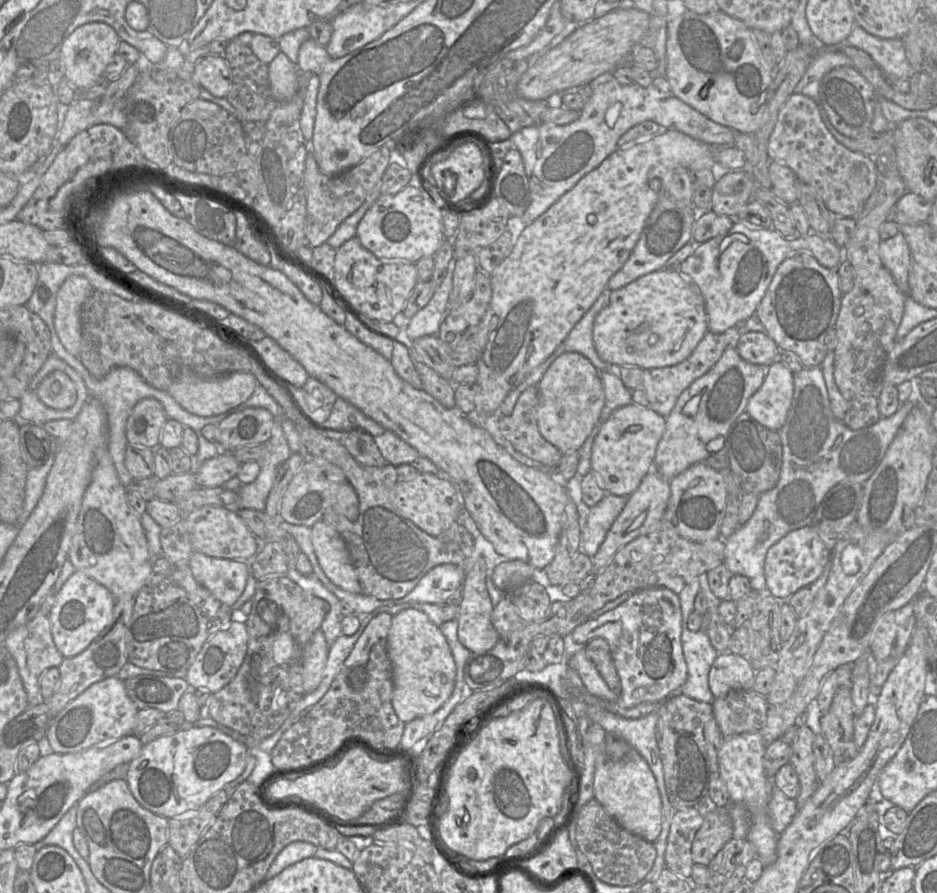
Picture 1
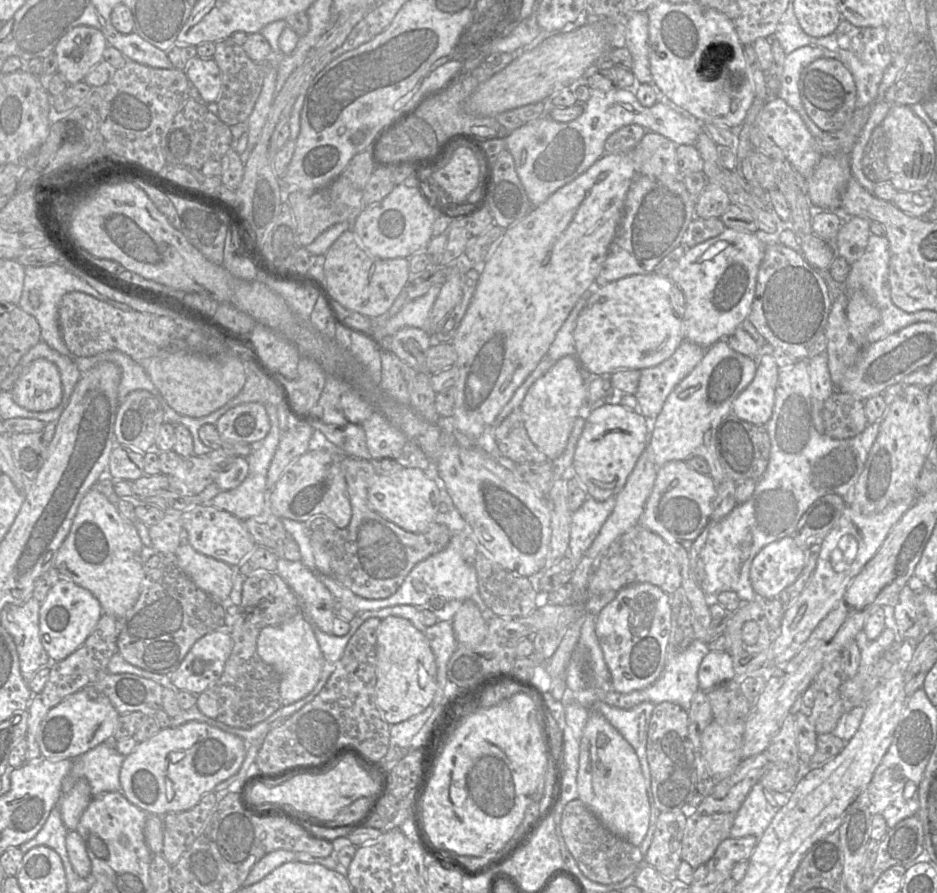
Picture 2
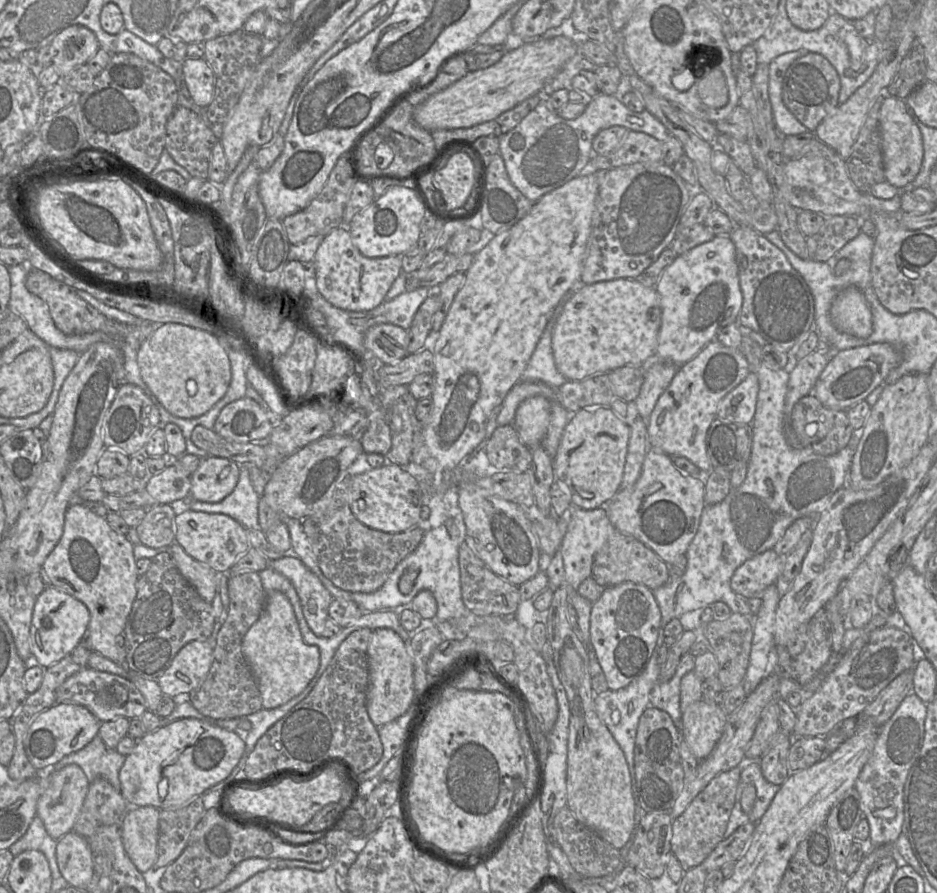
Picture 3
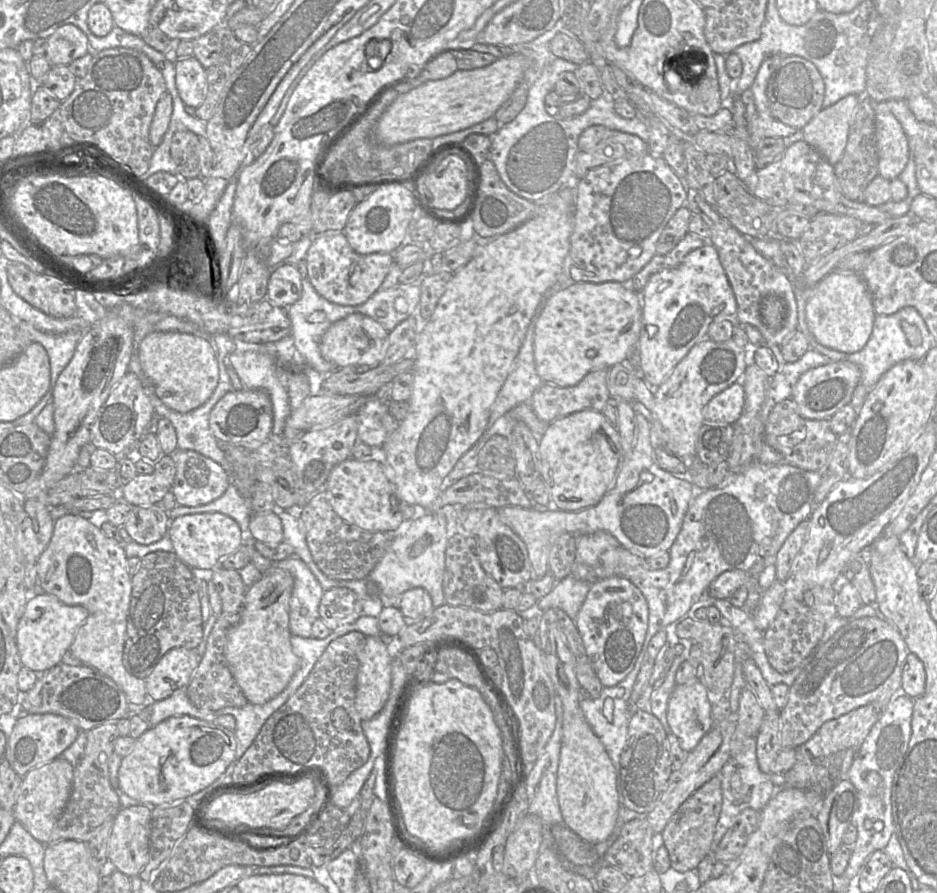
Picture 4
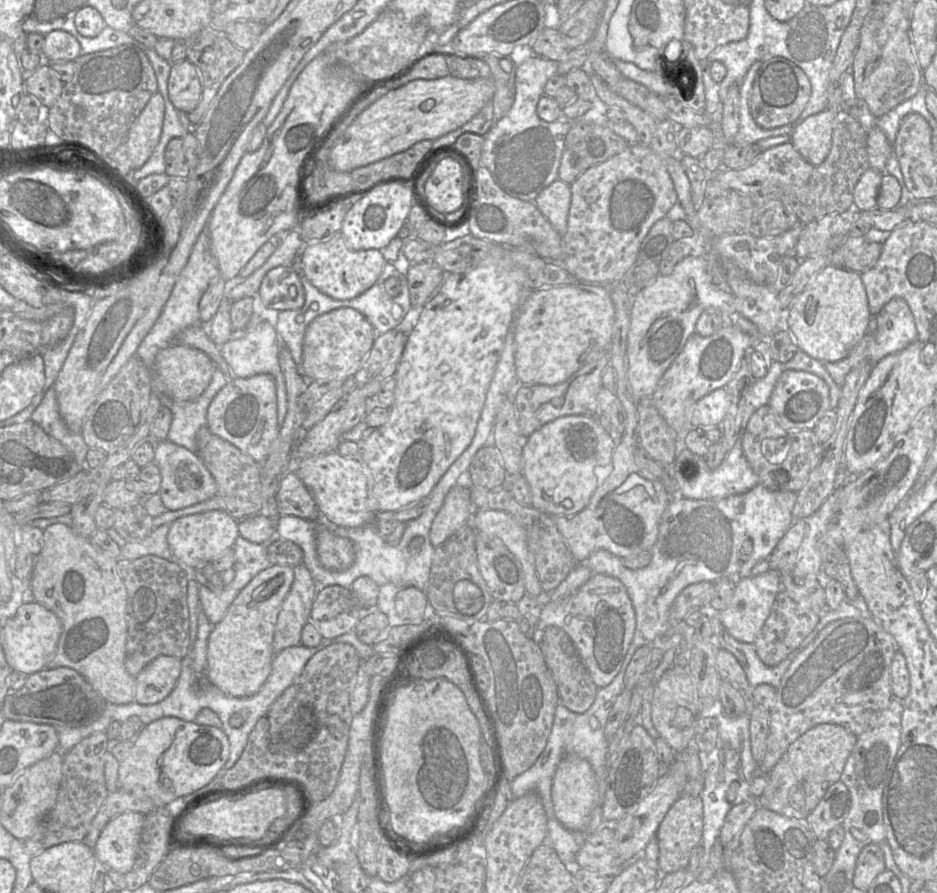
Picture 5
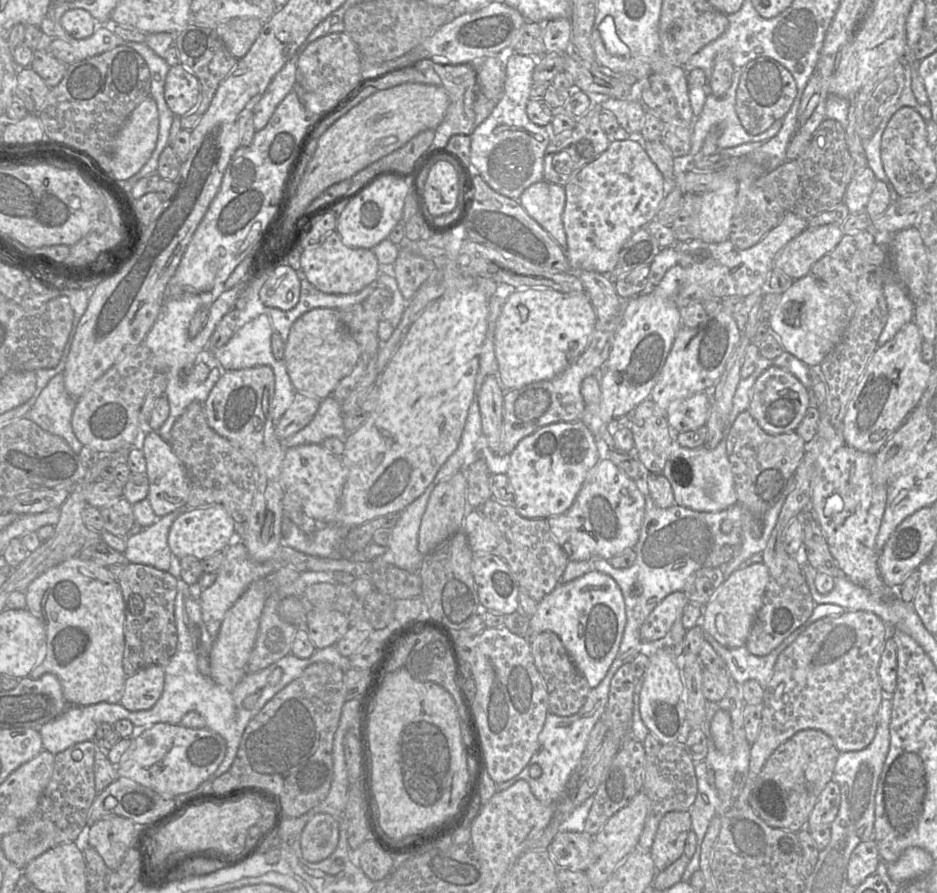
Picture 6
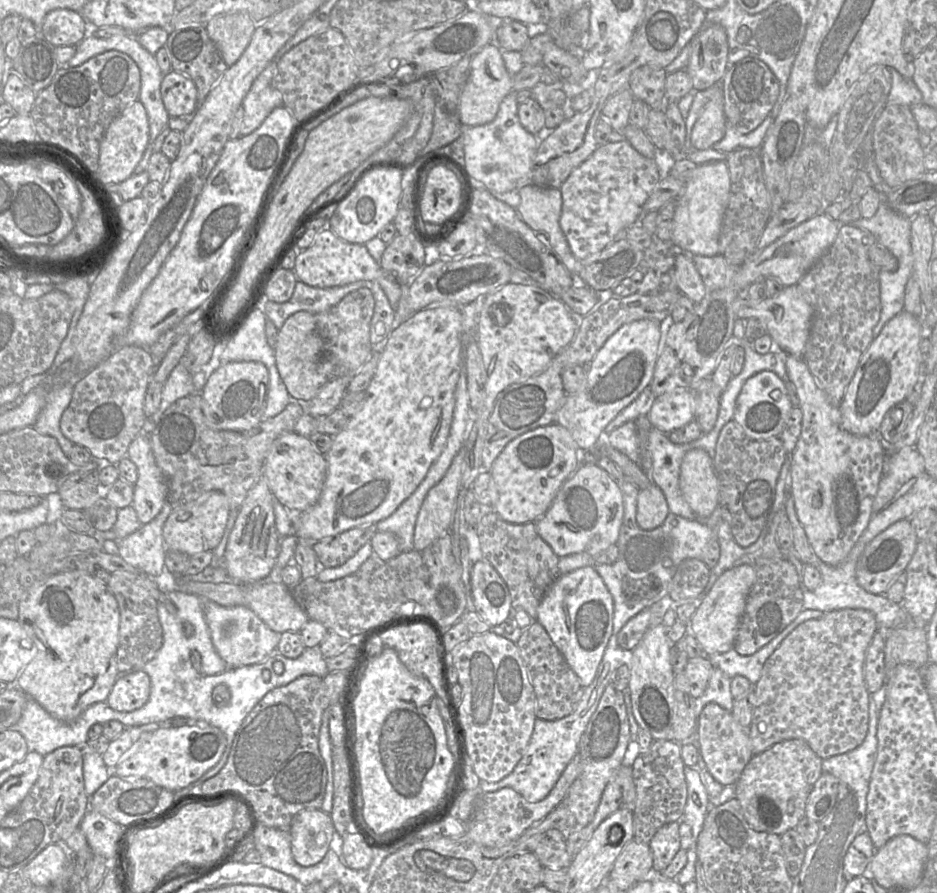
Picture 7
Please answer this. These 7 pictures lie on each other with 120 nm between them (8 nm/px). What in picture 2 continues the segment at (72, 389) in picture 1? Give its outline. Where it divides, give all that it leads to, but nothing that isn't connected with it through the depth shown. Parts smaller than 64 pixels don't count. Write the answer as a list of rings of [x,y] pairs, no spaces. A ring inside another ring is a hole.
[[[36,359],[15,381],[11,392],[14,401],[26,410],[52,410],[61,403],[63,397],[60,371],[51,361]]]

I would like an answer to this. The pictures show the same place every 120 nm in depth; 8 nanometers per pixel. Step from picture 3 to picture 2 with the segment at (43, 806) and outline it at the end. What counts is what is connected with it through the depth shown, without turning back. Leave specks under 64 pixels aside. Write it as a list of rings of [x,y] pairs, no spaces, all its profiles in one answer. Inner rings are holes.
[[[80,778],[67,793],[61,795],[56,807],[68,831],[76,829],[91,800],[91,788],[85,778]]]

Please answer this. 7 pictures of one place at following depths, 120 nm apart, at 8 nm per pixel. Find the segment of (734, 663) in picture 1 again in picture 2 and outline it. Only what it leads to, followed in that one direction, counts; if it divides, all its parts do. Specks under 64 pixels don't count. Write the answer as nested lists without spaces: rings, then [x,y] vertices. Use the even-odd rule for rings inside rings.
[[[709,652],[698,670],[700,689],[709,691],[726,681],[739,681],[731,656],[727,652]]]

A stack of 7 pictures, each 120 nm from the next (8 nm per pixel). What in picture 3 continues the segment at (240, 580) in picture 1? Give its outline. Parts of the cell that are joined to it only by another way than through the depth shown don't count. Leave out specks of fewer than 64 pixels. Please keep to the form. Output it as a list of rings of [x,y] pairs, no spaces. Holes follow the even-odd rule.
[[[176,541],[171,545],[171,551],[180,573],[205,601],[211,603],[218,588],[218,573],[221,572],[192,558]]]

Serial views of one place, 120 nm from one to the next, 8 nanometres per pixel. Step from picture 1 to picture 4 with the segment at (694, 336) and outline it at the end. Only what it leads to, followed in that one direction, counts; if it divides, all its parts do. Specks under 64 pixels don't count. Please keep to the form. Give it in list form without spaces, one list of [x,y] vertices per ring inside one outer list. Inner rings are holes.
[[[575,282],[541,304],[541,311],[533,317],[533,348],[536,371],[545,384],[574,386],[591,371],[626,363],[637,347],[642,328],[641,293],[621,282]]]

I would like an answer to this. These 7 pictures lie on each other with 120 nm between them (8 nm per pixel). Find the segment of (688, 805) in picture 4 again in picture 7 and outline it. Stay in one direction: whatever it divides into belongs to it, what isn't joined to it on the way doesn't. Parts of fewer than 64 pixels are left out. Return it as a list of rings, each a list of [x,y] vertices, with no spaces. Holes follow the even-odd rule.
[[[680,821],[665,824],[657,830],[651,839],[649,846],[652,851],[655,871],[664,871],[681,849],[679,825]]]

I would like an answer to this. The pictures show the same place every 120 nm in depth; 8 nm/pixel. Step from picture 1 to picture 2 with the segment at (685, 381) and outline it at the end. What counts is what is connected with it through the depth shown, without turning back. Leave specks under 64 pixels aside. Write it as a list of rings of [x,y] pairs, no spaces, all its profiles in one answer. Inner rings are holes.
[[[684,340],[668,359],[641,369],[635,392],[639,412],[655,420],[668,395],[702,360],[707,349]]]

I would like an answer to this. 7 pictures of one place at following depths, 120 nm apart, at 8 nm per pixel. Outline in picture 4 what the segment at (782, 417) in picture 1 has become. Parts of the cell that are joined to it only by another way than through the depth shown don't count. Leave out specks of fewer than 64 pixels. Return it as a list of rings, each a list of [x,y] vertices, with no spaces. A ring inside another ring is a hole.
[[[741,380],[716,394],[703,410],[704,421],[735,423],[745,403],[745,390]]]

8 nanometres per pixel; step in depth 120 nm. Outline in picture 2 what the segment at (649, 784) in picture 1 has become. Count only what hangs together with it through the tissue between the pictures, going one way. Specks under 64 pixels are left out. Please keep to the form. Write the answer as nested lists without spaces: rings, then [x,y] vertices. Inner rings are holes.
[[[588,709],[588,720],[580,740],[579,767],[577,773],[578,799],[613,834],[639,846],[649,829],[651,801],[639,758],[626,739],[598,712]]]

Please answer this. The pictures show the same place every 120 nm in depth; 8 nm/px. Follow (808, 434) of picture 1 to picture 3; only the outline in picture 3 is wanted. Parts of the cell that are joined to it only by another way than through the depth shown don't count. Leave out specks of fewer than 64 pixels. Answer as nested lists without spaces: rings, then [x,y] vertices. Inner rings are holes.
[[[762,353],[761,358],[757,356],[753,356],[752,354],[745,354],[745,357],[748,360],[748,363],[750,365],[750,372],[754,372],[757,375],[758,382],[759,382],[759,391],[757,396],[757,403],[756,403],[756,410],[755,415],[753,418],[753,421],[751,422],[752,430],[753,430],[753,441],[752,441],[752,450],[750,459],[747,464],[747,474],[746,478],[743,481],[743,483],[738,487],[732,487],[729,494],[719,503],[713,504],[713,505],[706,505],[703,509],[703,512],[701,514],[700,518],[700,524],[697,530],[696,535],[694,536],[693,540],[691,541],[687,552],[686,552],[686,568],[682,575],[680,576],[672,576],[669,581],[659,587],[656,588],[653,591],[653,595],[656,599],[656,602],[659,606],[660,612],[661,612],[661,618],[662,618],[662,624],[663,626],[669,622],[670,620],[674,618],[678,618],[686,612],[695,610],[695,609],[703,609],[707,606],[711,606],[715,601],[722,601],[726,603],[731,611],[733,613],[739,613],[748,617],[755,617],[755,615],[752,612],[751,607],[749,606],[749,603],[747,601],[747,598],[743,597],[742,595],[737,594],[731,589],[730,586],[730,580],[732,575],[734,574],[735,570],[741,566],[745,561],[748,559],[763,553],[764,551],[768,549],[772,549],[773,546],[777,543],[777,541],[785,534],[786,529],[798,518],[803,516],[808,516],[812,514],[820,514],[827,508],[827,504],[829,503],[829,500],[831,496],[840,488],[844,487],[848,483],[848,474],[850,471],[850,467],[852,464],[852,459],[856,451],[856,447],[848,447],[846,446],[839,452],[824,456],[820,454],[816,454],[811,449],[795,449],[792,448],[786,439],[785,435],[785,426],[788,423],[788,417],[785,414],[785,398],[787,394],[788,389],[788,382],[789,382],[789,371],[787,369],[783,368],[774,368],[772,366],[768,366],[763,360],[762,360]]]

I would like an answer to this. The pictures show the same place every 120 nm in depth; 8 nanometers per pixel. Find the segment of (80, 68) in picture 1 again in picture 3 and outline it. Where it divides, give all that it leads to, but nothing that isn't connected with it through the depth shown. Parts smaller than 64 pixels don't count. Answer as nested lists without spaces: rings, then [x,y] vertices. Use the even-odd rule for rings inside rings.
[[[82,25],[63,29],[52,40],[52,61],[60,76],[86,64],[100,49],[96,35]]]

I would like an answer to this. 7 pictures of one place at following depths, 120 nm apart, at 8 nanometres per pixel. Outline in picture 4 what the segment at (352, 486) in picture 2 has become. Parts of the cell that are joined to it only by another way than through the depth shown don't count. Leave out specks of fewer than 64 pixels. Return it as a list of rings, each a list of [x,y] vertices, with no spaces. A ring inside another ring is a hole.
[[[327,491],[319,492],[301,508],[301,520],[315,564],[327,577],[336,580],[366,580],[399,534],[371,532],[347,523],[332,508]]]

